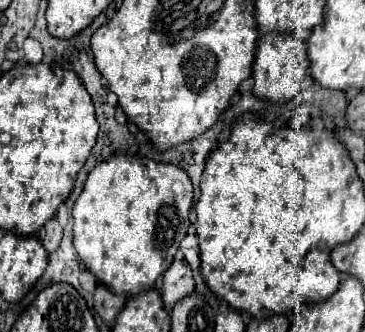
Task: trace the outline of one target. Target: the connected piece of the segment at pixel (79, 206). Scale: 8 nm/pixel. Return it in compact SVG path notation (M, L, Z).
M114 154L90 170L82 194L74 204L74 248L98 282L118 294L138 294L156 286L156 278L172 264L174 252L178 250L178 244L190 226L190 206L192 182L186 172L182 172L182 168L174 168L174 164L156 162L144 156Z

